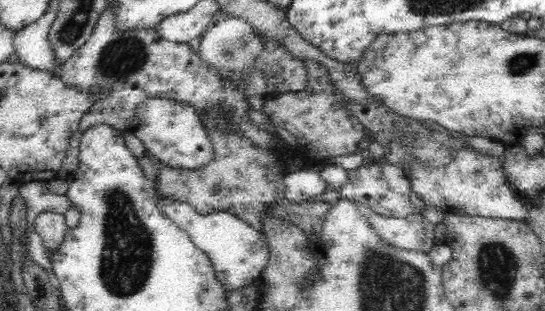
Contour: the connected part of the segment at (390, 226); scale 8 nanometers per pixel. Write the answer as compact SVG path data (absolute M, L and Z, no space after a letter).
M357 204L357 210L369 220L381 240L393 248L419 250L428 254L437 243L433 234L435 226L425 220L420 212L406 218L396 218L383 217L365 205Z

